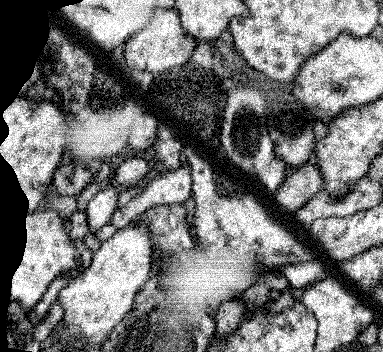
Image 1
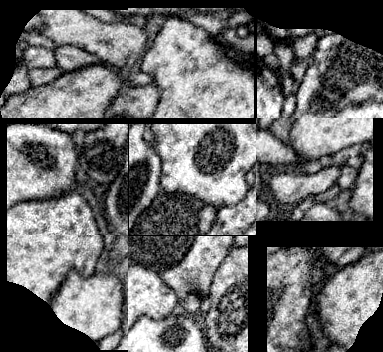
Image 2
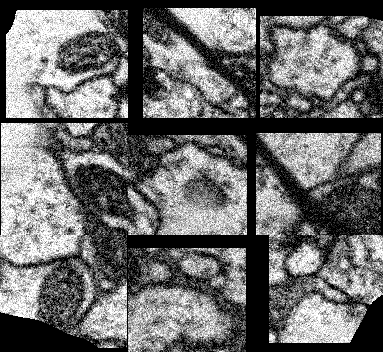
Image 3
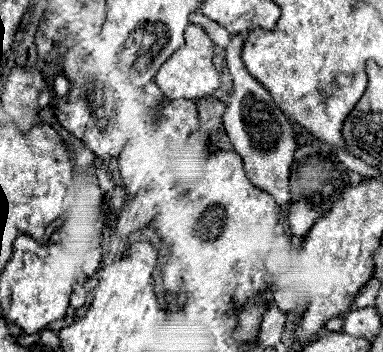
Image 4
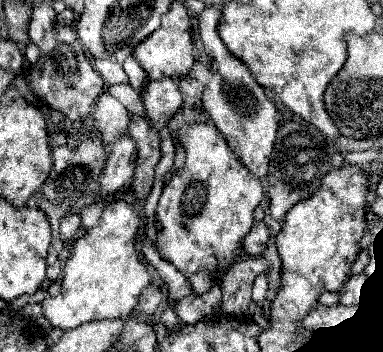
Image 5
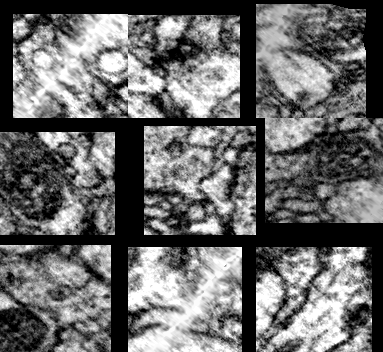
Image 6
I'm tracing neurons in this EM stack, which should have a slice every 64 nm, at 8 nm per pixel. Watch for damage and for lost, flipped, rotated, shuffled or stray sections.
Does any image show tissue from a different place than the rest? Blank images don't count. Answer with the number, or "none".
6

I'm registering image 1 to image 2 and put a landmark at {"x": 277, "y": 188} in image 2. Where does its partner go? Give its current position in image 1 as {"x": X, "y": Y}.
{"x": 137, "y": 168}

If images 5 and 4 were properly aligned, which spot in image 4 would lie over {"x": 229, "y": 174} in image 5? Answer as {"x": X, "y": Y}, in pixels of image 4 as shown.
{"x": 248, "y": 196}

